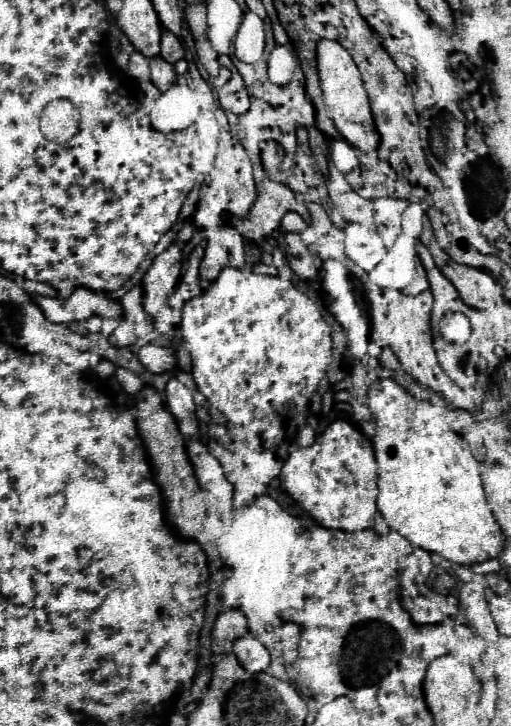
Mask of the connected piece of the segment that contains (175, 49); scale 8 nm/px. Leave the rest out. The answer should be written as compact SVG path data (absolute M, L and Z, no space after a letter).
M162 30L162 40L160 40L160 56L166 58L168 62L178 62L184 56L184 46L182 42L170 34L168 30Z

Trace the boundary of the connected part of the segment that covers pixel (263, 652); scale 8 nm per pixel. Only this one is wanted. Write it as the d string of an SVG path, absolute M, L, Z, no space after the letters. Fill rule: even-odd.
M248 634L234 640L234 650L232 652L234 652L238 664L246 672L264 672L270 666L268 650Z

